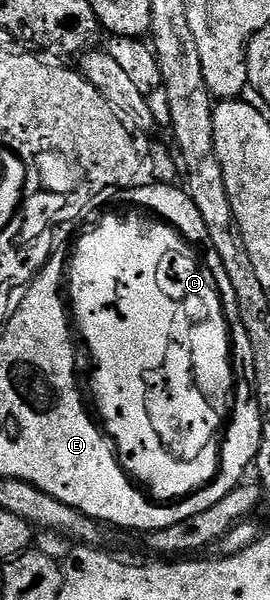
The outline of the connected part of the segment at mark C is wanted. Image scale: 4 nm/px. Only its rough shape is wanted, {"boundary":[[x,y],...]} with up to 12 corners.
{"boundary":[[176,214],[68,262],[97,415],[159,501],[219,475],[249,339]]}

